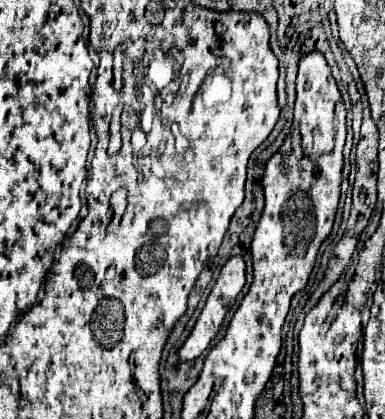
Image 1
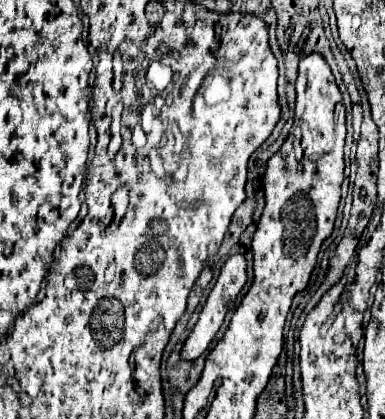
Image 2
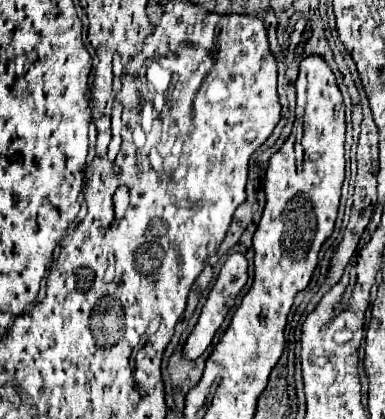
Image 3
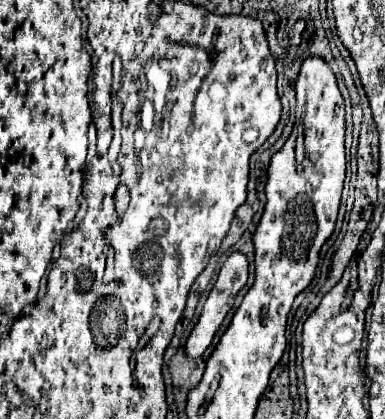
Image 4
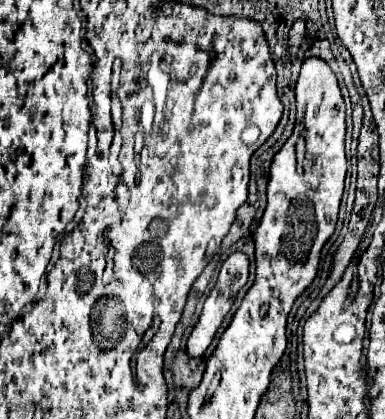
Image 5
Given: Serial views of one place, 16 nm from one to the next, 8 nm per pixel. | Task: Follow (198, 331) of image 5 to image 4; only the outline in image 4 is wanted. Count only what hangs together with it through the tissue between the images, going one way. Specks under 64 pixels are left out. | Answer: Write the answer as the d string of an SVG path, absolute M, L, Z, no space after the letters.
M242 252L230 254L220 268L218 280L210 296L204 302L200 320L186 342L186 354L190 358L200 358L212 344L216 330L220 328L224 316L230 312L234 298L246 284L246 280L248 280L248 258Z

